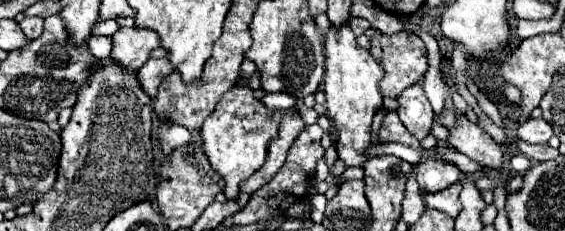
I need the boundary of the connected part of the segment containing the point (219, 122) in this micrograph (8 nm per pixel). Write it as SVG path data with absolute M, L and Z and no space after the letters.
M236 87L234 93L224 93L220 105L216 105L214 117L202 125L202 149L212 165L212 169L222 175L226 187L224 195L236 199L240 195L240 183L246 181L254 171L258 171L268 153L268 141L276 137L282 111L268 115L268 109L252 97L250 87Z

